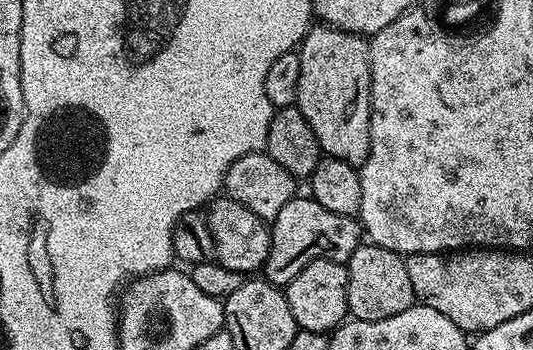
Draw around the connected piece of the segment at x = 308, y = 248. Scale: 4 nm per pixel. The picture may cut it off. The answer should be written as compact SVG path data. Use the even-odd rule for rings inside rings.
M297 194L285 206L281 206L281 214L270 221L271 249L269 258L263 263L261 272L270 284L285 286L309 262L317 259L332 260L338 264L346 264L347 259L364 243L365 233L362 223L356 217L333 214L333 210L325 210L321 202L312 200L310 195Z

